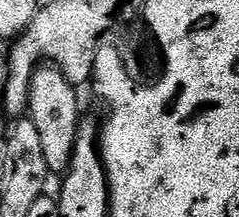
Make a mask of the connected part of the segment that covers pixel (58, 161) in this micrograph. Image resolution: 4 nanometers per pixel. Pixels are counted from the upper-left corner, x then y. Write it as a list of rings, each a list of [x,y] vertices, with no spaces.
[[[52,65],[37,68],[29,87],[27,114],[35,122],[35,128],[42,139],[43,158],[47,158],[50,173],[62,175],[69,168],[71,151],[74,149],[75,134],[81,121],[79,114],[78,89],[65,75]]]

